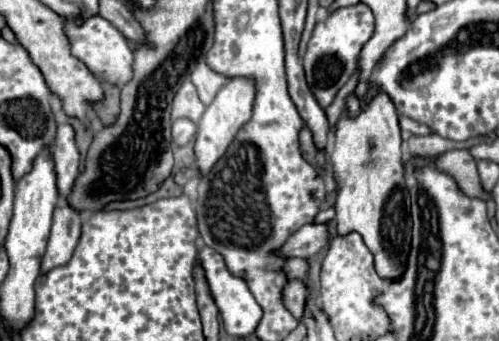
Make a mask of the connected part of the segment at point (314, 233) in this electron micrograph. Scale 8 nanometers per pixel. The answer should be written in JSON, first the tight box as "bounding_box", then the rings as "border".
{"bounding_box":[275,225,329,257],"border":[[[303,225],[275,253],[279,257],[311,257],[323,249],[329,233],[325,225]]]}

